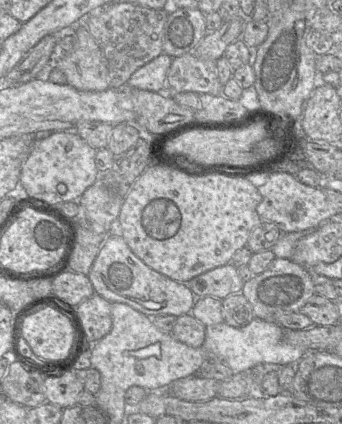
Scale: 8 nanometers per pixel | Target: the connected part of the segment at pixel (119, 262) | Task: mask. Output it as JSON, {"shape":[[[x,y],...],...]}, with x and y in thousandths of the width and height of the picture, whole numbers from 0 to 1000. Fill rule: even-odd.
{"shape":[[[336,542],[313,554],[257,653],[281,693],[325,715],[374,717],[433,748],[523,748],[558,738],[576,705],[553,679],[553,667],[518,665],[439,632],[383,592],[363,561]]]}

